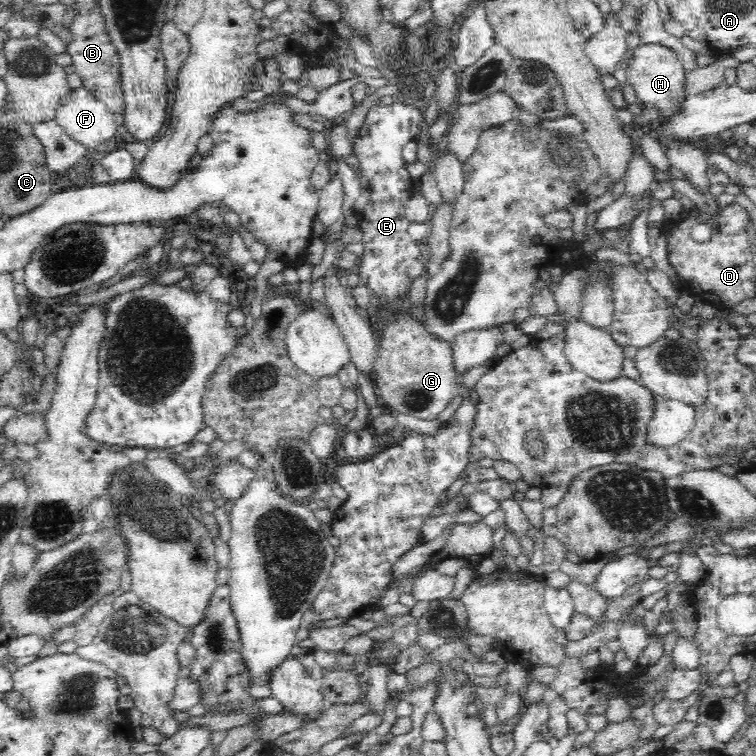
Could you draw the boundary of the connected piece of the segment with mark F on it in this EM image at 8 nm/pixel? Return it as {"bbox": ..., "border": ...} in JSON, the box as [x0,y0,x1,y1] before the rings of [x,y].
{"bbox":[54,86,118,151],"border":[[[84,86],[71,89],[60,108],[56,111],[54,119],[72,140],[82,143],[91,151],[96,150],[96,146],[100,146],[102,142],[113,140],[116,128],[118,128],[118,124],[116,124],[109,108],[102,101],[96,99],[96,95]]]}

